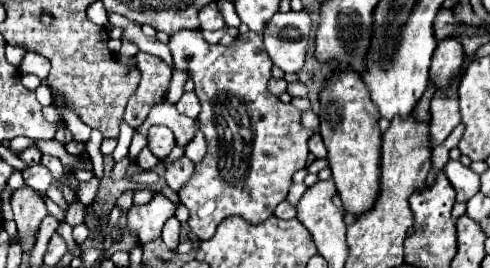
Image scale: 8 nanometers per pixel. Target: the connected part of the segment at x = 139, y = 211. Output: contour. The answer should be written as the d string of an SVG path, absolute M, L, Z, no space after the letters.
M156 194L144 206L132 206L128 210L128 230L136 232L136 238L146 244L162 234L162 226L168 218L176 214L176 204L166 196Z

